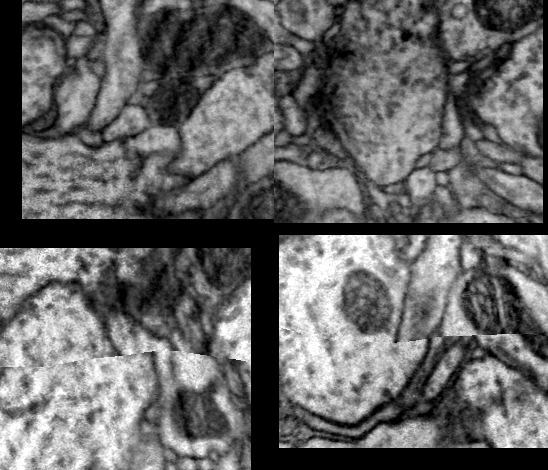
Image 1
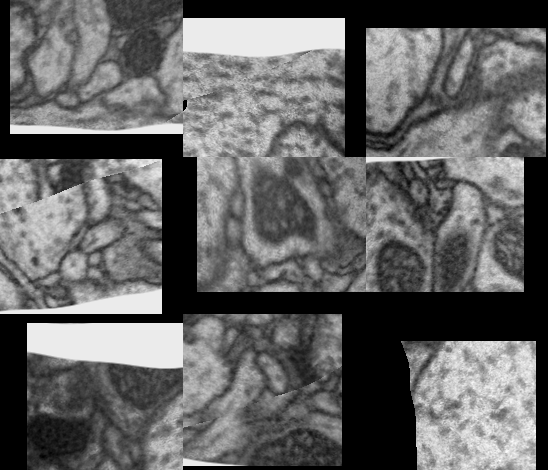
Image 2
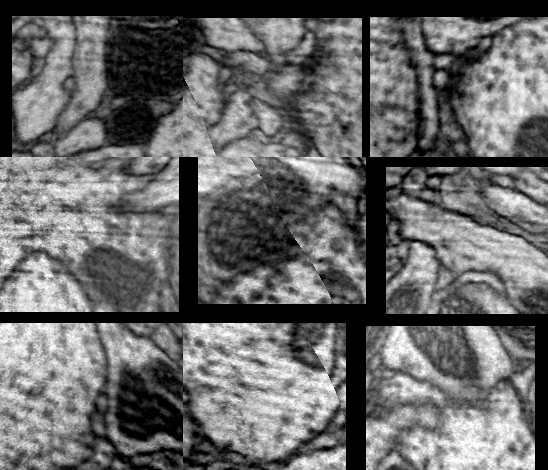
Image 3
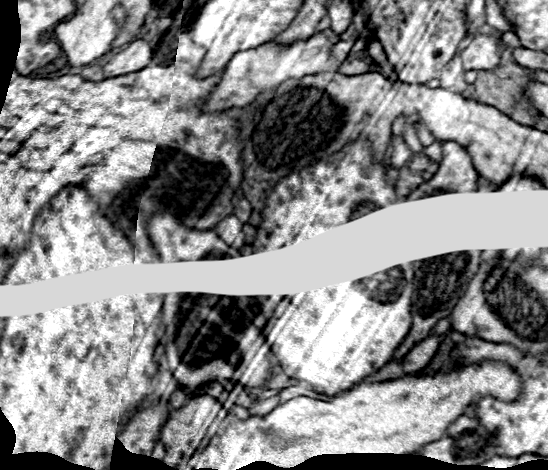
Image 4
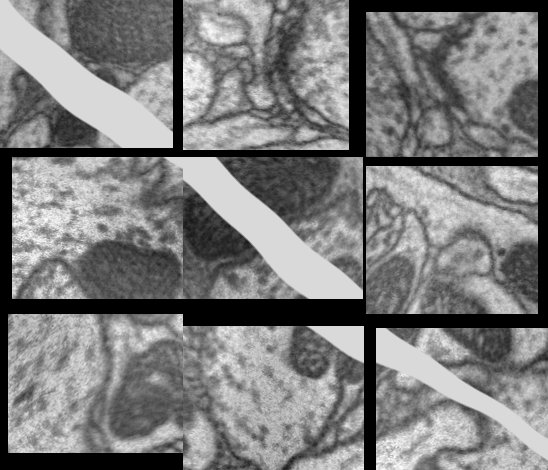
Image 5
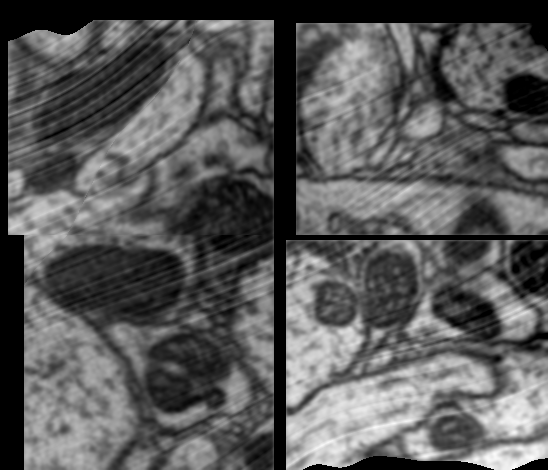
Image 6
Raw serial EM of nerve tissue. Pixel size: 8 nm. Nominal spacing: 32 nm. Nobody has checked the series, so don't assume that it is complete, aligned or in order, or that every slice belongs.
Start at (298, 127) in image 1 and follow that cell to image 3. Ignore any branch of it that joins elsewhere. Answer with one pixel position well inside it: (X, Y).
(269, 118)

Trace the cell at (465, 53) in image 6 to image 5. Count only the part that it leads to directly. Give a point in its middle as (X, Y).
(517, 66)

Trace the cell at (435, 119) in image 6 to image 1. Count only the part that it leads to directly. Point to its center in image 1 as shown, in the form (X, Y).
(442, 160)

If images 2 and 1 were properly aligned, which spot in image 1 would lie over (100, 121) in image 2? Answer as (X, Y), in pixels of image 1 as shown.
(118, 165)

